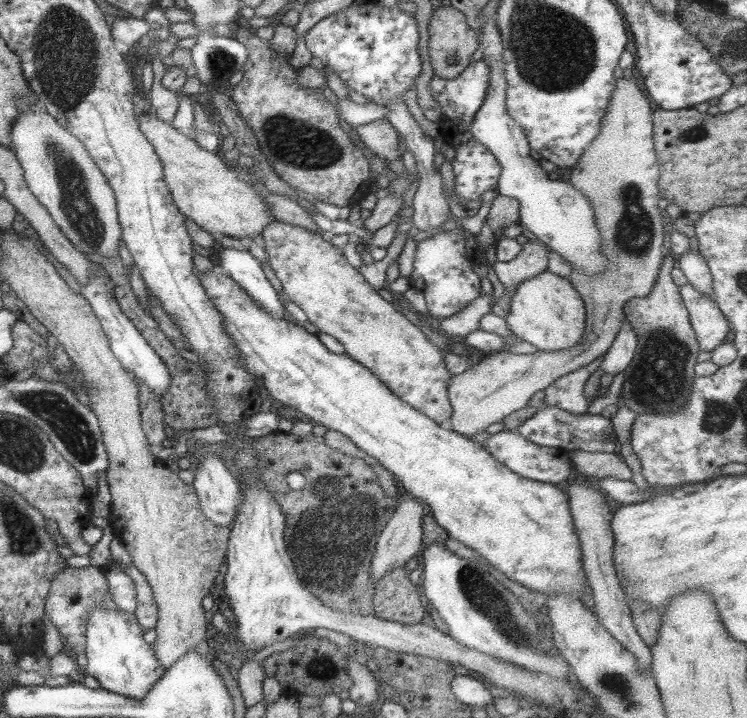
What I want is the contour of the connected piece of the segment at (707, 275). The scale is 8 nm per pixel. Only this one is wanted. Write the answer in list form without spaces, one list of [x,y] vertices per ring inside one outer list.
[[[690,248],[677,258],[677,267],[697,292],[704,294],[709,300],[713,300],[712,276],[706,262],[698,251],[691,251]]]

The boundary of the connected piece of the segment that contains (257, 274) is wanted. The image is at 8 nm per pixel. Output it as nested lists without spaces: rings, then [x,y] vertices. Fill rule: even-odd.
[[[224,248],[219,252],[216,268],[224,275],[230,276],[247,292],[265,312],[282,318],[284,308],[281,306],[277,292],[263,271],[260,263],[247,250]]]

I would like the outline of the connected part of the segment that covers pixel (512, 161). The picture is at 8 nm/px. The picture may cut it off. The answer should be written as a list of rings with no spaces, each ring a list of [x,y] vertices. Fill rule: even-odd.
[[[481,14],[477,15],[479,29],[477,34],[478,50],[483,54],[482,60],[490,69],[489,85],[485,92],[485,99],[479,110],[475,113],[473,122],[470,126],[470,134],[479,141],[501,166],[496,192],[500,196],[511,197],[515,200],[518,207],[518,222],[529,232],[535,235],[535,238],[547,246],[551,252],[556,252],[571,264],[573,270],[580,270],[587,276],[602,272],[608,265],[608,258],[600,253],[600,234],[594,221],[594,212],[587,197],[579,191],[576,191],[569,182],[560,181],[557,177],[551,177],[551,169],[546,167],[543,162],[535,162],[529,155],[529,147],[524,139],[521,127],[504,110],[505,103],[505,79],[503,79],[503,59],[501,59],[501,42],[499,32],[495,27],[495,18],[493,20],[482,21]]]

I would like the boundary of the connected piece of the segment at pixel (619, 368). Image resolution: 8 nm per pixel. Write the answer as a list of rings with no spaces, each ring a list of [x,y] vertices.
[[[623,319],[620,331],[615,335],[611,346],[604,352],[598,369],[607,377],[622,373],[631,362],[636,349],[636,336],[632,328]]]

